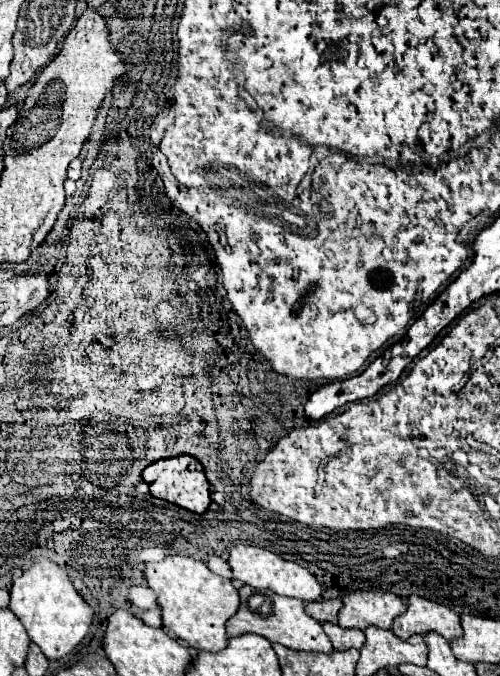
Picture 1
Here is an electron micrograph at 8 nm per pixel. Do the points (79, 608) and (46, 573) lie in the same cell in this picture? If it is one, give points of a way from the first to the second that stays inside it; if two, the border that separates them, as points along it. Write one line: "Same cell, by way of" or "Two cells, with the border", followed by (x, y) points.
Same cell, by way of (55, 578)

